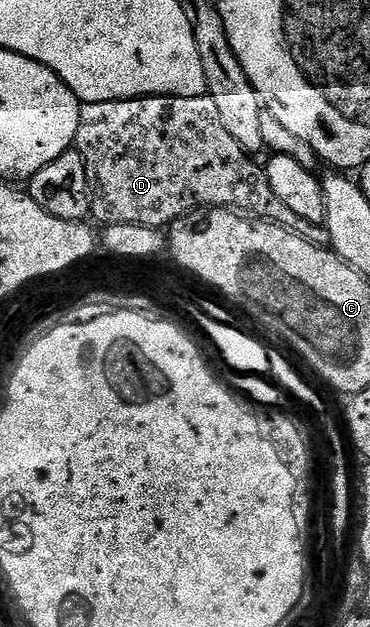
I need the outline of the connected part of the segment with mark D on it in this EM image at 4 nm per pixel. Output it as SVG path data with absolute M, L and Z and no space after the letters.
M209 95L134 97L130 101L83 104L74 145L84 159L90 192L94 194L90 199L90 211L93 220L99 221L99 226L139 225L161 230L199 207L225 207L284 227L292 231L292 235L300 235L300 239L313 245L330 245L330 234L322 225L300 219L300 215L293 213L282 200L276 199L276 191L272 191L272 183L268 183L265 168L257 165L254 162L257 160L245 153L232 135L228 135L220 119L220 111Z

